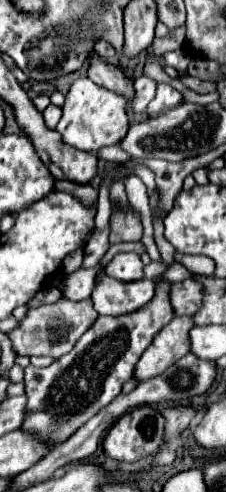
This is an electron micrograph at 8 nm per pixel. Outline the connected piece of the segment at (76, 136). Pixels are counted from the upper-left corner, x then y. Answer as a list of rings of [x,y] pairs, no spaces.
[[[78,79],[72,83],[66,103],[64,103],[64,115],[56,127],[56,131],[68,141],[72,147],[96,153],[100,147],[106,145],[116,145],[120,143],[120,137],[128,131],[128,99],[116,91],[110,91],[102,85],[96,85],[92,79]]]

